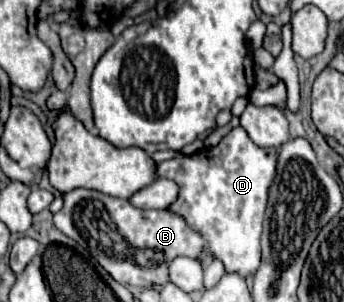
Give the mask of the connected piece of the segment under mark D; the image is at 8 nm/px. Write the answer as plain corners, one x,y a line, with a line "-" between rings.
233,128
217,146
203,148
197,154
159,162
159,176
175,180
181,188
179,202
175,202
175,206
171,206
171,210
175,214
187,218
187,222
191,222
191,226
195,226
207,238
207,250
225,264
227,272
235,270
243,276
249,276
259,268
261,224
263,224
263,214
265,214
265,206
267,206
267,198
269,198
269,188
275,180
277,148
255,146
243,128

